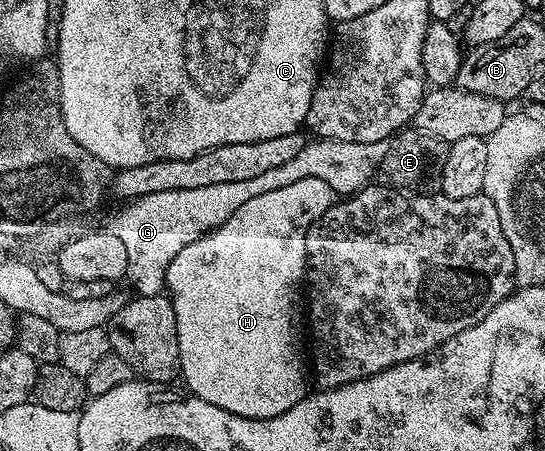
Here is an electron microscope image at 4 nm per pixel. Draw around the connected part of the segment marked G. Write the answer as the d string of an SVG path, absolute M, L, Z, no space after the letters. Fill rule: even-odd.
M317 138L306 143L305 148L283 166L266 170L244 182L222 182L215 186L203 186L200 190L166 190L163 194L147 194L132 201L107 224L108 231L113 232L127 250L127 284L134 288L137 296L162 295L166 291L165 271L171 258L175 258L183 246L227 222L227 218L231 218L243 202L256 198L258 194L267 194L267 190L279 190L279 186L299 182L299 178L323 178L323 182L327 182L338 197L360 192L376 177L379 164L386 157L388 144L389 140L339 142Z

